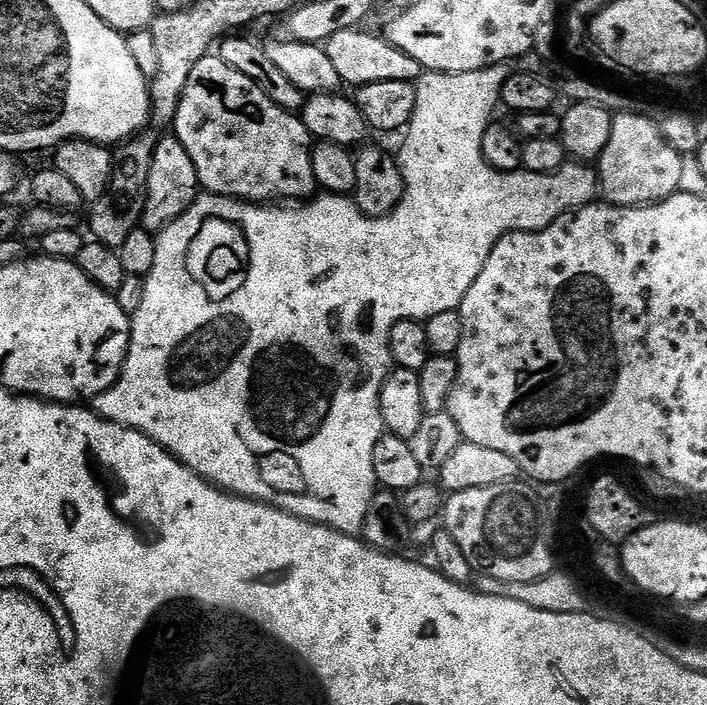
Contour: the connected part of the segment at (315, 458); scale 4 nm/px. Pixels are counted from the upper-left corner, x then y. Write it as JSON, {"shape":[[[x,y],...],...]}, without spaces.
{"shape":[[[495,64],[492,68],[480,68],[477,72],[430,72],[425,71],[420,79],[415,81],[416,86],[416,105],[414,106],[414,114],[412,120],[408,123],[406,131],[403,133],[404,145],[398,151],[398,163],[400,165],[400,173],[404,179],[404,196],[398,202],[398,206],[388,216],[368,216],[362,209],[357,206],[355,199],[346,196],[334,196],[331,194],[316,194],[307,202],[297,203],[295,206],[269,206],[264,202],[249,202],[247,200],[236,200],[233,196],[213,196],[211,194],[197,195],[196,201],[190,206],[190,210],[186,210],[186,214],[182,214],[174,222],[170,222],[155,237],[156,253],[154,254],[153,268],[149,270],[144,281],[145,294],[142,297],[142,306],[138,307],[136,313],[132,314],[132,337],[130,338],[130,346],[128,353],[124,359],[124,365],[120,371],[120,376],[114,382],[114,386],[110,386],[96,397],[94,401],[94,411],[96,415],[101,416],[104,420],[109,420],[115,424],[121,424],[127,428],[138,430],[142,434],[146,434],[155,444],[162,446],[172,456],[188,467],[192,472],[199,474],[204,481],[216,485],[217,488],[234,496],[243,496],[245,500],[258,500],[261,504],[270,504],[273,508],[281,508],[283,512],[290,513],[291,516],[297,516],[303,520],[309,520],[315,524],[324,524],[327,528],[333,528],[339,532],[356,534],[364,527],[364,519],[368,513],[368,507],[373,496],[378,491],[376,483],[376,475],[374,474],[374,446],[378,446],[378,438],[385,435],[384,419],[380,413],[380,395],[382,394],[382,386],[384,379],[392,371],[394,365],[392,362],[392,351],[388,345],[390,338],[390,330],[394,330],[394,326],[398,326],[398,322],[403,320],[418,320],[427,322],[434,314],[446,314],[447,312],[455,312],[459,309],[462,298],[466,294],[466,290],[470,290],[470,286],[474,286],[474,278],[478,278],[478,274],[482,274],[482,266],[486,266],[486,258],[490,258],[490,254],[494,250],[494,246],[503,236],[508,236],[511,232],[537,232],[546,226],[550,226],[562,214],[567,212],[575,212],[577,208],[583,208],[584,205],[593,203],[598,196],[598,176],[595,171],[592,172],[590,167],[580,162],[568,162],[554,172],[534,173],[527,170],[518,172],[499,172],[494,170],[486,162],[486,158],[482,154],[482,138],[486,134],[489,124],[493,123],[494,116],[492,111],[498,108],[500,104],[500,91],[506,82],[506,78],[510,75],[509,69],[503,64]]]}

